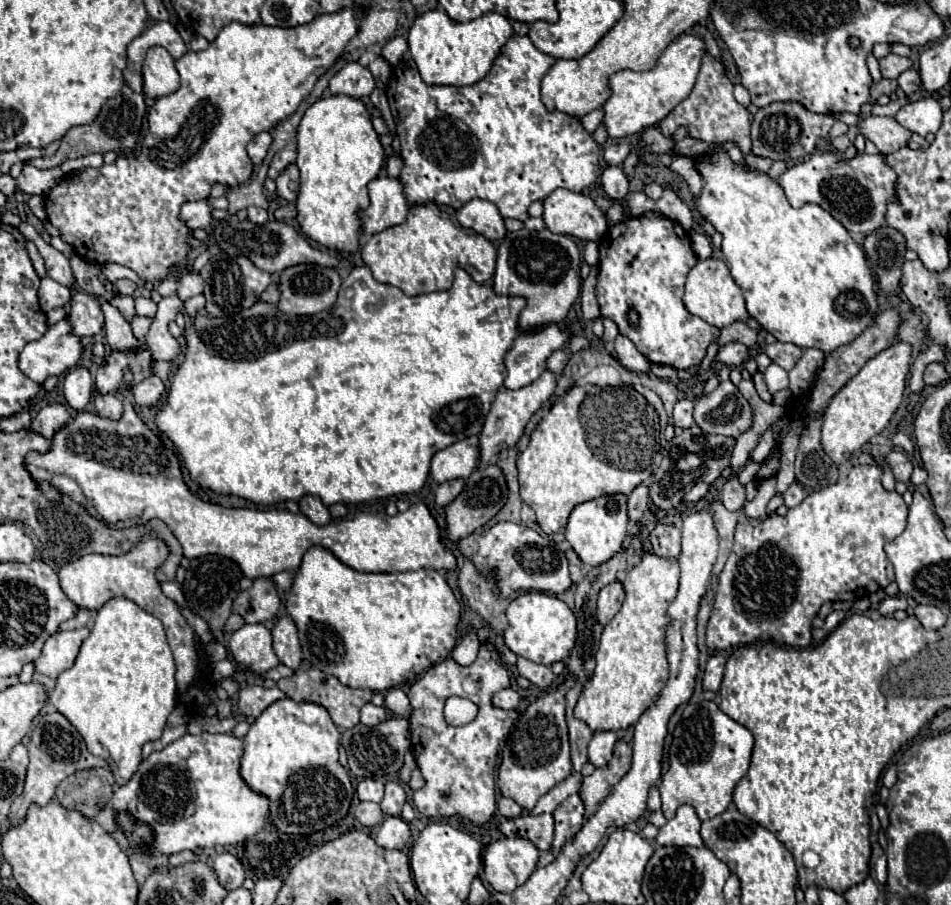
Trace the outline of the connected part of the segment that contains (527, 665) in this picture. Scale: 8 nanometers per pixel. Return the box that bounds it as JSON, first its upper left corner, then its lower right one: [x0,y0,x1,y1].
[516,657,556,689]

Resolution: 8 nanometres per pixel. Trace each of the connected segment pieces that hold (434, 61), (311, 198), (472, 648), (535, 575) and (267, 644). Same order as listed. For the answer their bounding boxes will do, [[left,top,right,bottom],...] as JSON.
[[408,11,514,85],[296,95,384,253],[452,627,480,667],[460,523,572,597],[228,625,280,673]]

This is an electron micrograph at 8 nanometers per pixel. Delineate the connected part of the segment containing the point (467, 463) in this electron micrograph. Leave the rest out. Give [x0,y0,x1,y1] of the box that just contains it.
[430,437,478,483]

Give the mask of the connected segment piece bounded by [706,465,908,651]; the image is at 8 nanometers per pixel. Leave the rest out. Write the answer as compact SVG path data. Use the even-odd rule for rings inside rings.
M854 465L846 479L840 479L838 483L834 483L830 487L824 487L820 491L806 495L798 507L788 509L786 517L770 515L764 521L760 521L756 527L752 527L750 523L740 523L734 531L732 553L730 553L730 557L728 557L728 561L720 573L716 601L714 601L712 615L710 615L710 621L706 627L706 645L712 651L724 651L728 647L746 645L746 643L760 643L760 641L774 641L774 643L782 643L782 645L790 645L790 647L808 647L808 645L812 645L812 635L810 635L812 619L816 617L816 613L824 601L854 601L856 597L870 595L878 589L884 589L888 583L892 583L894 581L894 569L892 569L892 565L884 553L884 545L886 545L886 541L892 541L894 537L898 537L906 529L908 507L902 501L902 495L898 495L896 491L886 491L882 487L880 477L882 477L882 469L878 465Z

